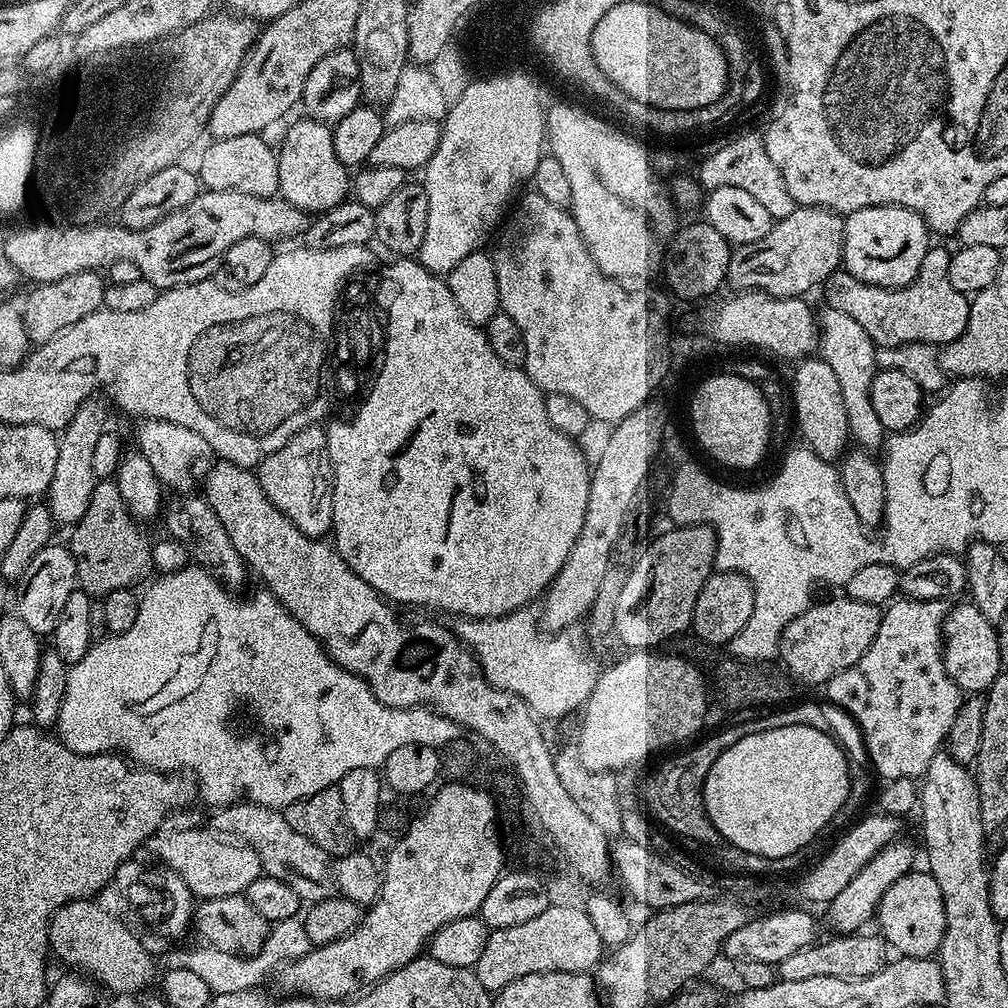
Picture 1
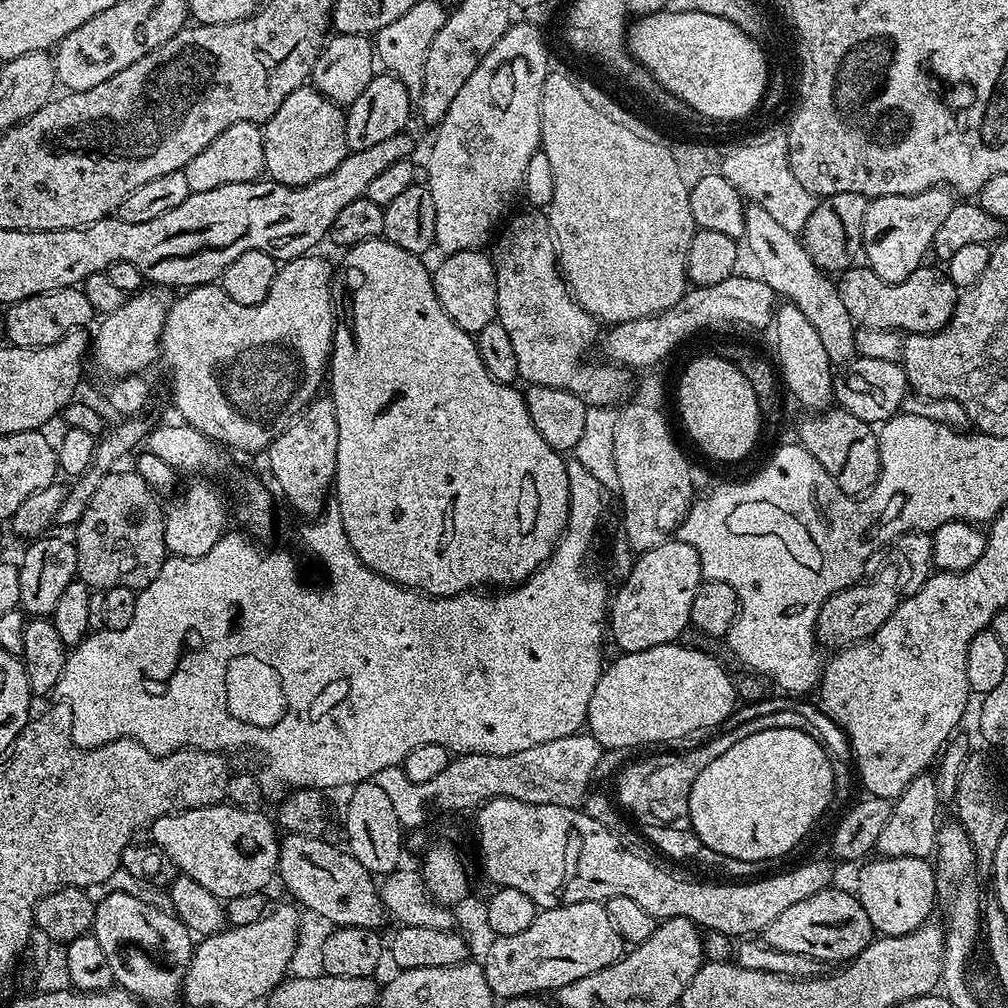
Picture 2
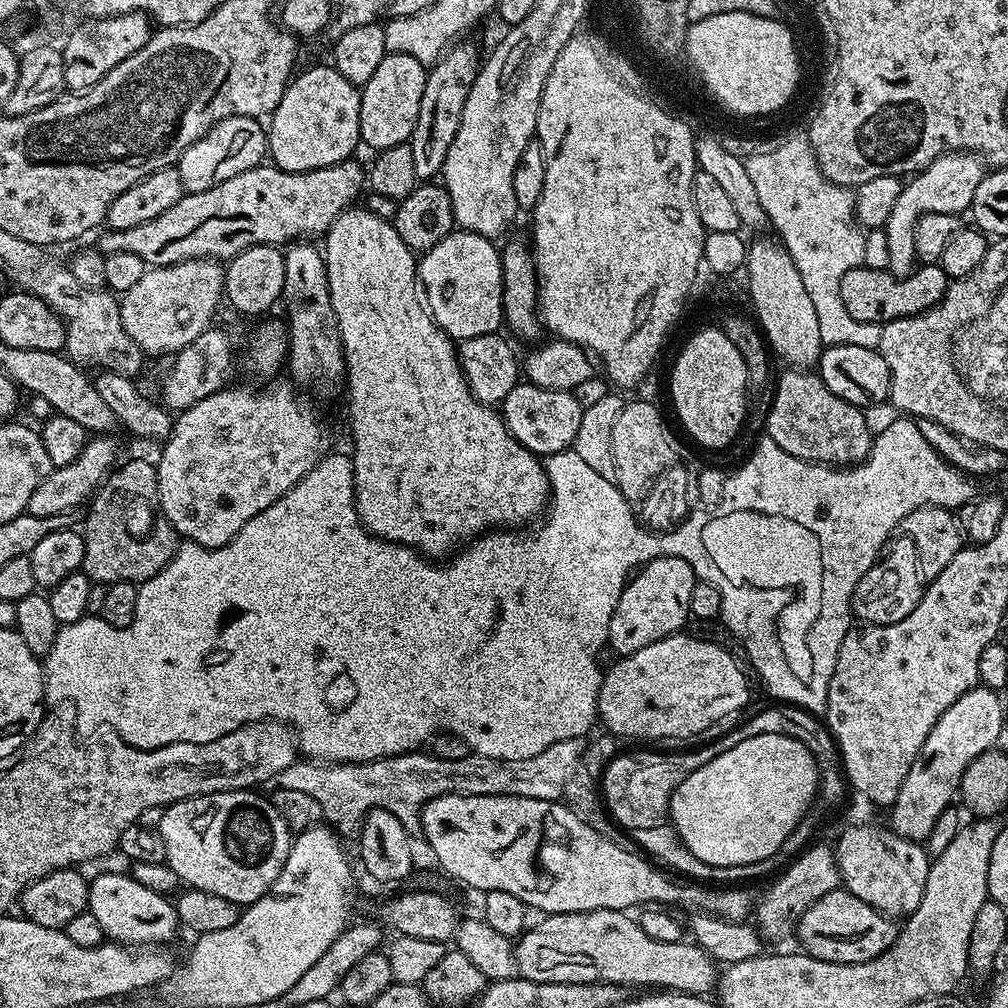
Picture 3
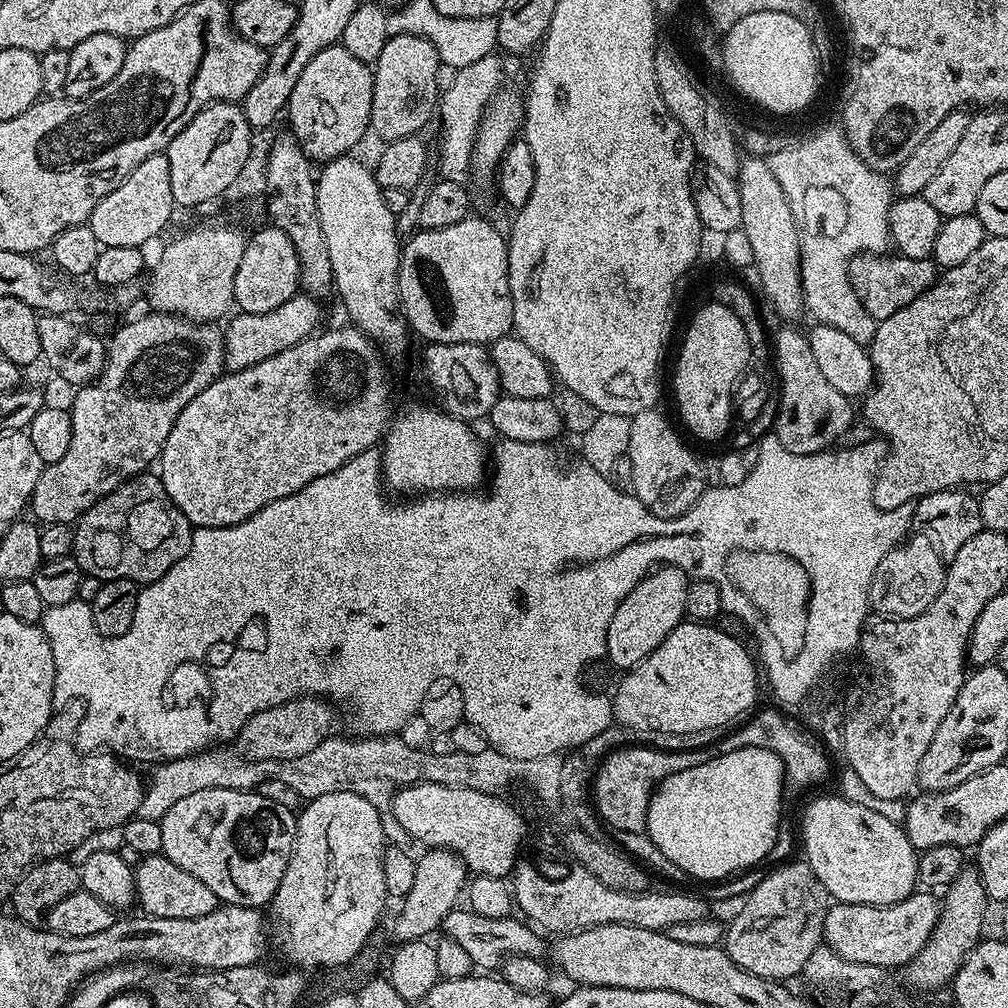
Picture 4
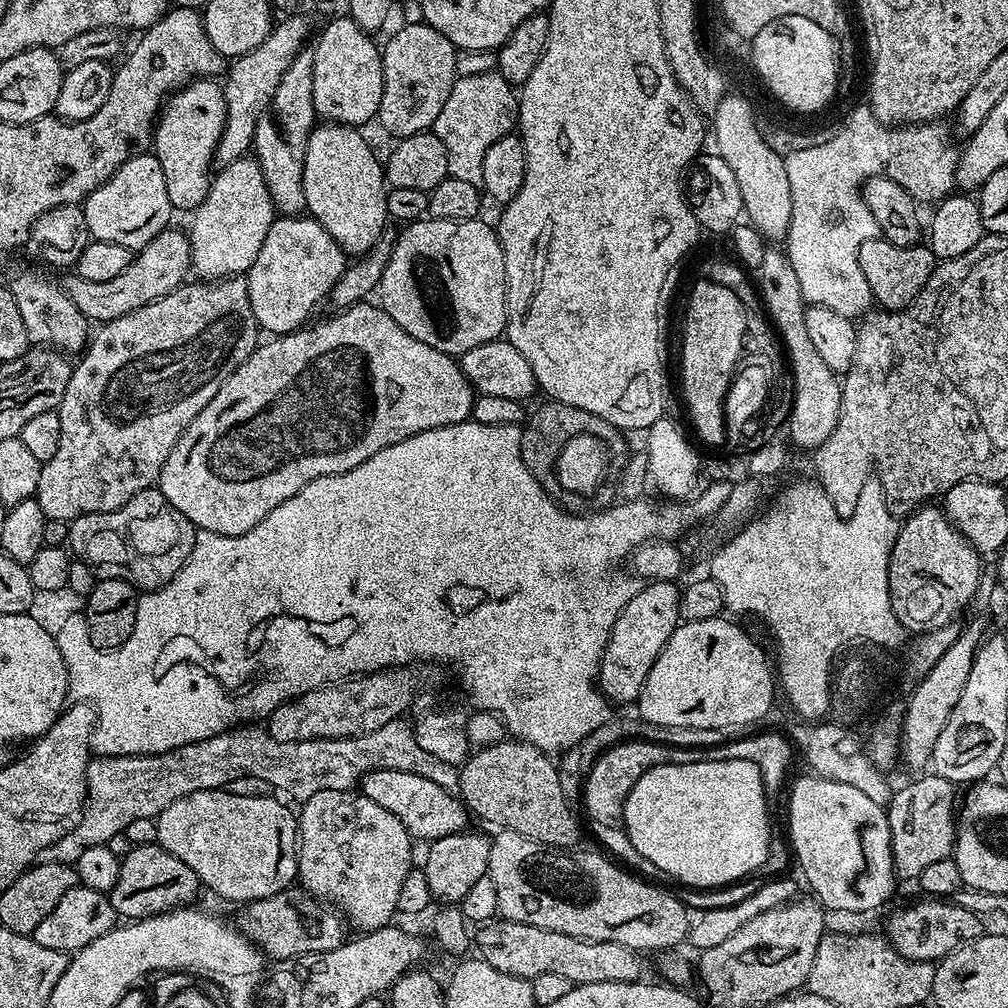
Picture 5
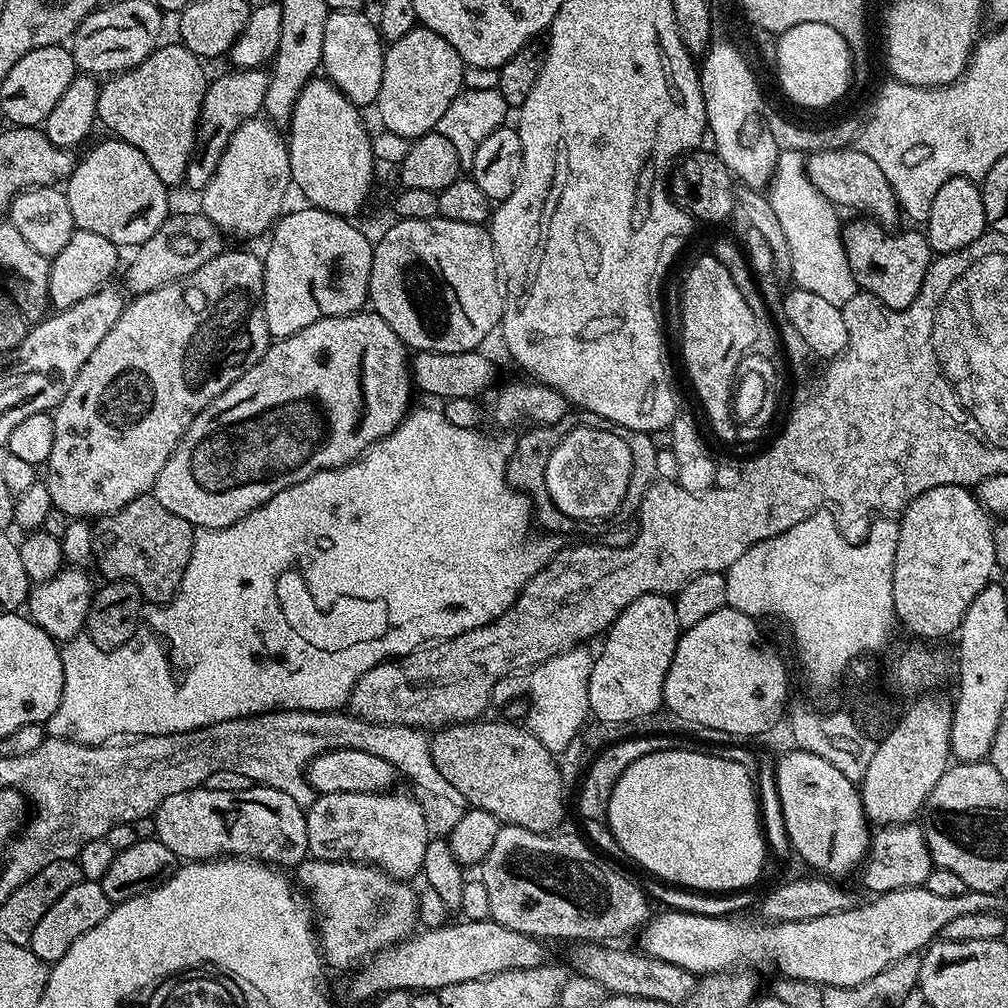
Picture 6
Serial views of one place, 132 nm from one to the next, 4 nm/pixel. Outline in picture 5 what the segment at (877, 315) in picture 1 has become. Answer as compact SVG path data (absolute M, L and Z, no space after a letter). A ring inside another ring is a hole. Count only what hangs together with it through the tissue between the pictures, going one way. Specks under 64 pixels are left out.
M883 238L862 241L856 253L862 274L866 274L866 282L870 282L873 301L884 310L899 310L913 304L938 263L936 255L927 246L894 246Z

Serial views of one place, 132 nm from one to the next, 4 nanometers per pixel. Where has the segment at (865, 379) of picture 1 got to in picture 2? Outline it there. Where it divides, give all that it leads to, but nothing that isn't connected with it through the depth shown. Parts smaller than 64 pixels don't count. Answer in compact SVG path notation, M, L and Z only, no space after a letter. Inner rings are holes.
M748 202L744 205L742 240L743 243L748 243L748 252L756 259L755 271L759 279L764 280L777 297L798 306L798 310L806 314L806 322L814 326L814 331L818 333L833 365L843 366L853 359L856 356L857 325L853 324L845 304L842 303L833 277L817 268L804 249L801 237L786 230L786 226L781 226L766 210L762 210L762 206Z

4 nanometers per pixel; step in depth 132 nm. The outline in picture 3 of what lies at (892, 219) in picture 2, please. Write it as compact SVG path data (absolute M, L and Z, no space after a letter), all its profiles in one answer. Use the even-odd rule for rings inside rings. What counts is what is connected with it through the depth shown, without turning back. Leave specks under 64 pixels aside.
M945 152L930 162L924 171L915 173L904 184L902 194L898 194L898 202L894 202L894 210L890 210L890 216L882 229L884 244L888 247L887 271L897 278L909 276L917 263L914 230L918 218L931 212L967 213L972 207L974 190L978 190L978 182L982 182L985 174L985 161L975 152Z

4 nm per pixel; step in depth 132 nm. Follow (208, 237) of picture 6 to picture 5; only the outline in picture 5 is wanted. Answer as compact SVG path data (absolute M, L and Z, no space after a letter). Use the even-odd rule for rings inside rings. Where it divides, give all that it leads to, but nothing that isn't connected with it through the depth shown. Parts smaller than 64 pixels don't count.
M169 226L162 229L144 248L139 249L133 255L130 266L126 266L126 270L122 270L122 274L110 278L110 282L90 282L86 278L72 274L69 275L68 284L66 283L66 291L70 302L74 302L74 306L78 306L78 310L82 310L82 314L89 322L107 322L114 318L122 318L122 314L130 314L150 302L169 296L175 288L180 287L189 279L191 266L192 242L189 233L187 231L179 232L175 226Z

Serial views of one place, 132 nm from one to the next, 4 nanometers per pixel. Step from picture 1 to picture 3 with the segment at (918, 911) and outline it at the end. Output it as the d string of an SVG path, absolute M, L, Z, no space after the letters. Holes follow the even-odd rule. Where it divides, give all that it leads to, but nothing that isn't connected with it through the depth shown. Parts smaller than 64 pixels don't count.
M856 824L853 828L848 828L841 834L840 841L838 841L837 844L834 844L834 851L836 854L836 865L840 871L840 878L843 887L850 894L854 894L858 898L862 898L862 902L866 902L870 906L874 906L874 910L878 910L884 916L889 918L907 918L912 915L914 910L918 910L918 902L922 902L922 894L926 891L926 874L928 873L928 866L930 863L930 857L923 843L902 838L897 832L893 832L891 827L888 826L879 828L876 824Z

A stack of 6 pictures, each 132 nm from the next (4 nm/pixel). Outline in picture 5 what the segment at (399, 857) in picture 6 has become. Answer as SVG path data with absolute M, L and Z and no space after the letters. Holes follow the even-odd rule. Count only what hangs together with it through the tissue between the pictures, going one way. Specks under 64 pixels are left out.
M322 790L303 801L301 808L304 809L298 812L298 880L304 891L335 906L346 917L347 923L351 927L353 924L361 933L389 927L393 923L392 915L398 912L402 882L414 867L414 838L406 826L402 826L390 810L382 810L378 802L370 802L370 798L356 790Z

